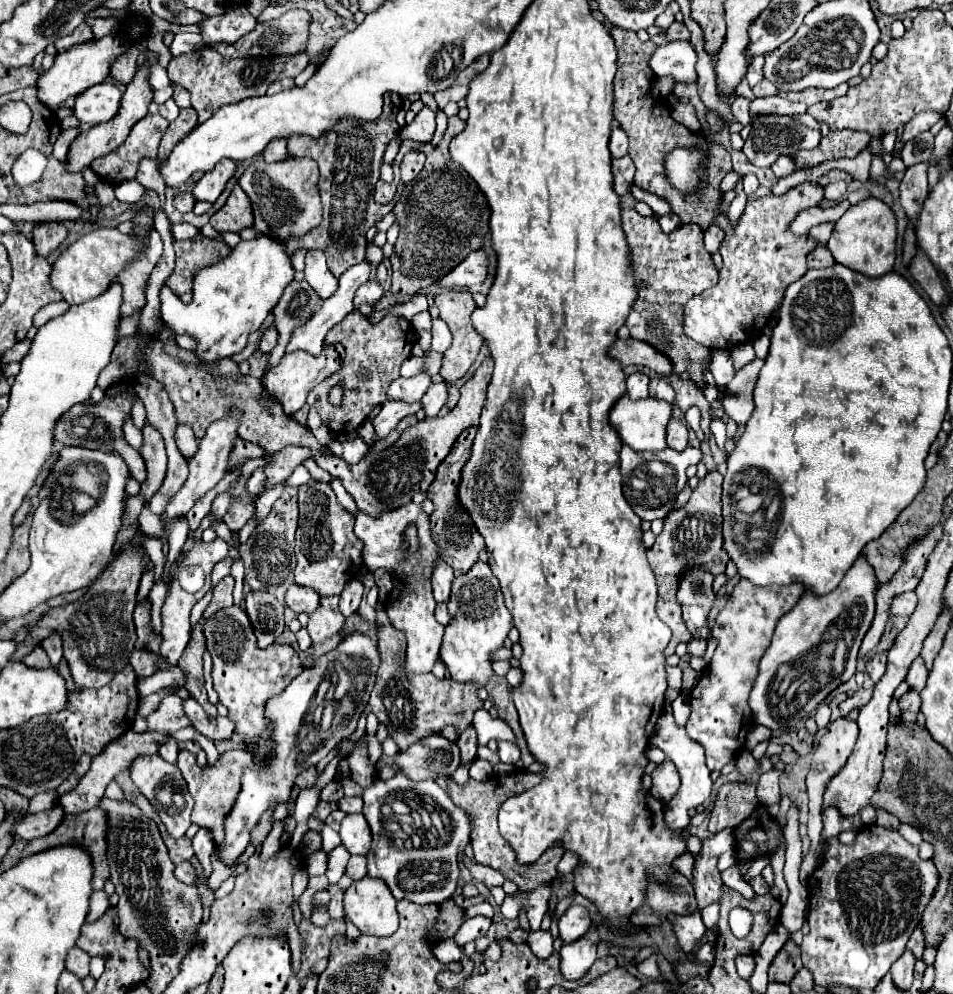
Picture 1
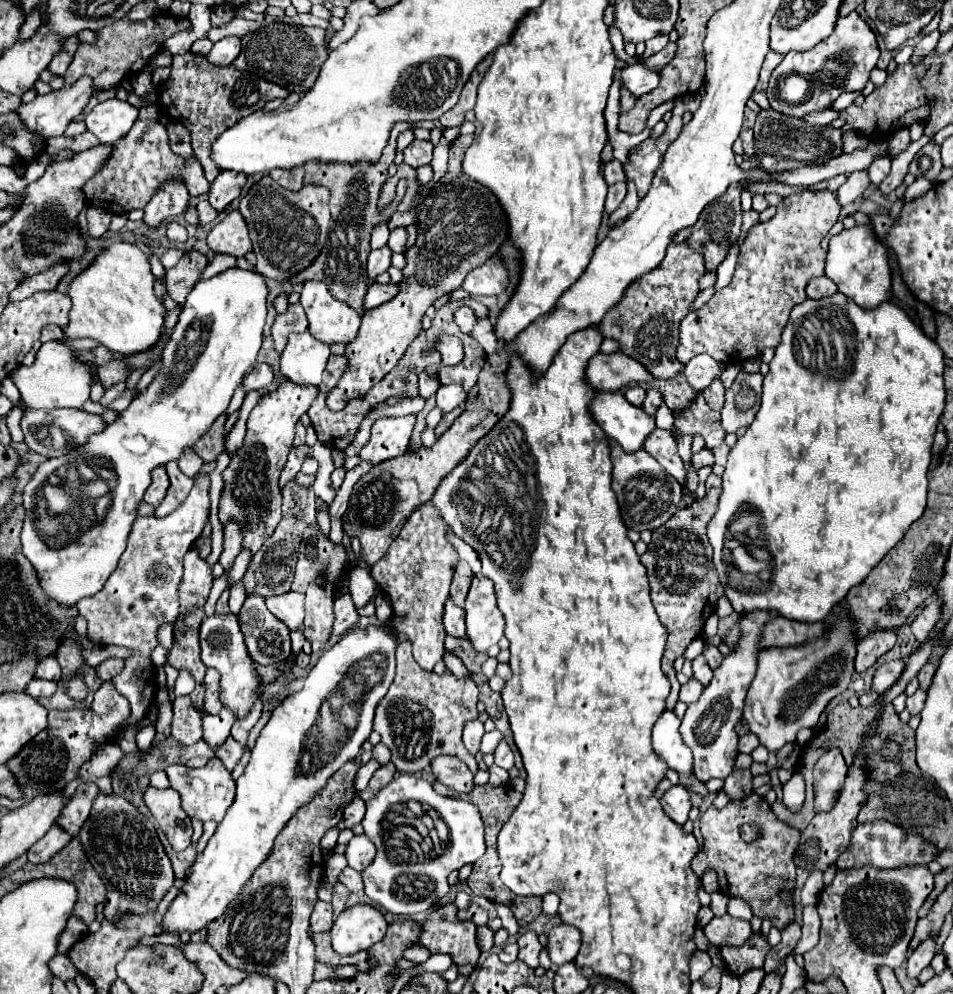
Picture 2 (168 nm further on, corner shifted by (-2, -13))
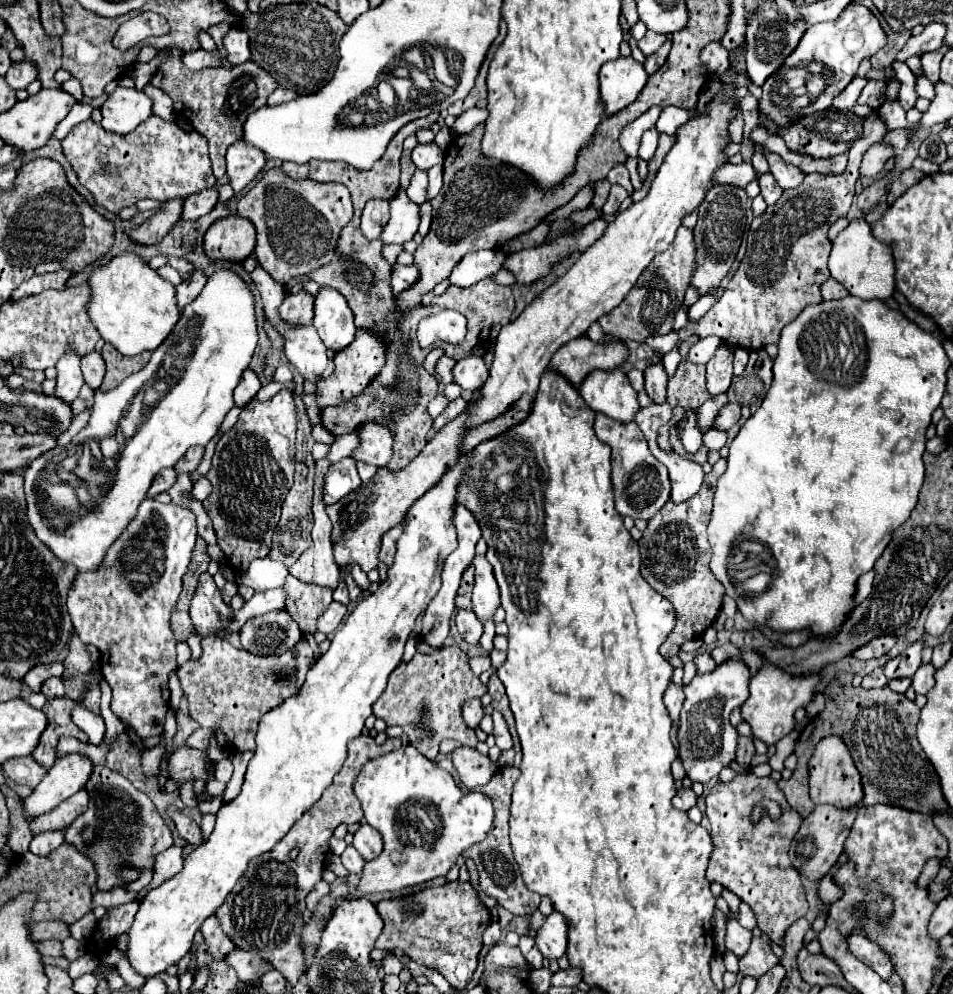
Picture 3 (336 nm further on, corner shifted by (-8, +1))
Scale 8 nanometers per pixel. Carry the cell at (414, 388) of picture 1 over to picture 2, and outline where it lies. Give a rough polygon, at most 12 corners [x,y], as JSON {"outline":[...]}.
{"outline":[[415,415],[379,419],[361,459],[377,465],[403,455]]}

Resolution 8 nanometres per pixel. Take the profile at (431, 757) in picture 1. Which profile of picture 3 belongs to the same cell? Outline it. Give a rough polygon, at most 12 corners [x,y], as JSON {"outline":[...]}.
{"outline":[[457,747],[451,761],[465,787],[491,777],[491,761],[477,749]]}

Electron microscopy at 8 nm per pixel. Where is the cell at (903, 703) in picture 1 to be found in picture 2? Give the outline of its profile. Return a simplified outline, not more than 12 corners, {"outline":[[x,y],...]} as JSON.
{"outline":[[917,689],[907,697],[911,715],[921,713],[925,705],[925,691]]}

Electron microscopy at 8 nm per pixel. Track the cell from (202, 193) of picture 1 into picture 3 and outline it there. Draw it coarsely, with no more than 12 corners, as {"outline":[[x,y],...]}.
{"outline":[[243,141],[227,149],[227,177],[235,193],[265,165],[265,155]]}

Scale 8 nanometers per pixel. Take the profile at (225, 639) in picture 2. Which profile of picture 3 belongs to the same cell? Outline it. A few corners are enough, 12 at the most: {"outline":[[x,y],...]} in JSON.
{"outline":[[201,573],[191,621],[201,639],[233,621],[213,575]]}

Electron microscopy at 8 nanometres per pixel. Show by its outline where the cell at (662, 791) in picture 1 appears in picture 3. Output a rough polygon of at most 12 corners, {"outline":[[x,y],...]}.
{"outline":[[681,787],[673,797],[673,807],[689,811],[697,801],[693,789]]}

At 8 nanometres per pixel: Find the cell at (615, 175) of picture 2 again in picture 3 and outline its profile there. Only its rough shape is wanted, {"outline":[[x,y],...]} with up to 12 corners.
{"outline":[[623,163],[609,171],[609,183],[623,185],[633,193],[629,171]]}

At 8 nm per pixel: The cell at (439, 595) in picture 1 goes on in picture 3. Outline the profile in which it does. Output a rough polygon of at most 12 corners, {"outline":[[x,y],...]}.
{"outline":[[457,609],[455,625],[471,645],[479,643],[483,625],[471,609]]}

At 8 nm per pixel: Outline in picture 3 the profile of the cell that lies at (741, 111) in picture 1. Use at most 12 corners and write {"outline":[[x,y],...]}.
{"outline":[[775,151],[763,155],[781,189],[801,185],[805,175]]}

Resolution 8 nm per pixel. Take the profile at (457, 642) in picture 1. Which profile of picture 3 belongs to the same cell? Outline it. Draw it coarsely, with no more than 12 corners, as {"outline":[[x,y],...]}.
{"outline":[[485,555],[475,561],[473,613],[493,619],[499,587]]}

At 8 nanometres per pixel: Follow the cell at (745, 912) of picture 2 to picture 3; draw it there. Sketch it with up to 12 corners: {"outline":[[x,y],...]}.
{"outline":[[745,901],[739,905],[737,921],[747,929],[757,925],[753,909]]}

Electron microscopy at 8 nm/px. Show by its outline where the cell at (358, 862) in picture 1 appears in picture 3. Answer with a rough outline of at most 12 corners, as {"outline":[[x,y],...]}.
{"outline":[[353,845],[343,851],[341,863],[349,873],[361,873],[365,861]]}

